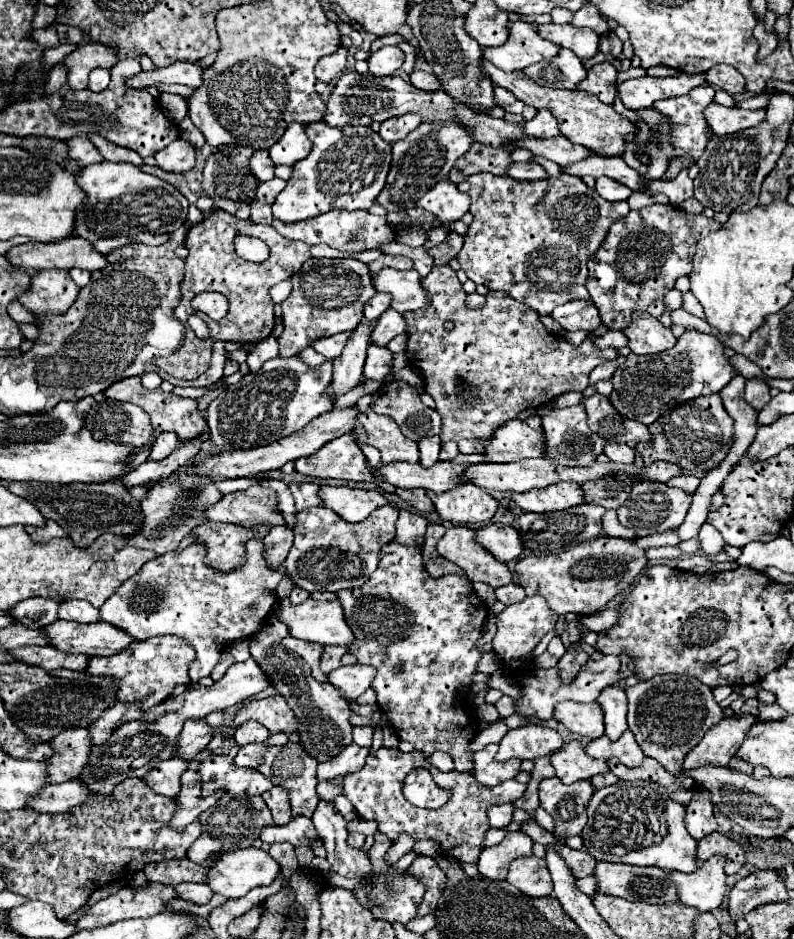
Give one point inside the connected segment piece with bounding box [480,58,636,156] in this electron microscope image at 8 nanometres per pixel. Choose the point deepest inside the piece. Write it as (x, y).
(585, 120)

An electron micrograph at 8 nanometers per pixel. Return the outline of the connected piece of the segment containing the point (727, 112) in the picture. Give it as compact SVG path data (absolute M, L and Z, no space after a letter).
M712 102L704 110L704 118L716 136L734 134L764 122L766 110L742 110L742 108L724 108Z

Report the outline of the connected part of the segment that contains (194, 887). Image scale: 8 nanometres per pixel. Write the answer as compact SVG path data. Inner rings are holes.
M178 884L176 886L180 898L196 902L196 904L208 904L214 892L206 884Z

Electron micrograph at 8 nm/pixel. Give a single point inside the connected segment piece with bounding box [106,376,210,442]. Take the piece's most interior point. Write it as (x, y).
(169, 413)

